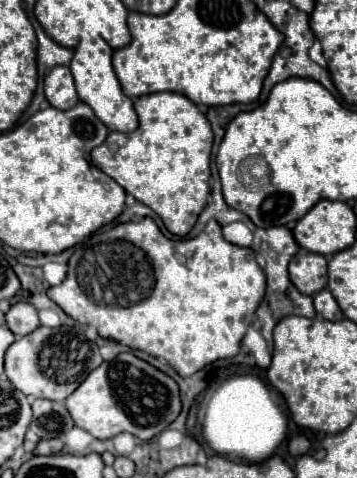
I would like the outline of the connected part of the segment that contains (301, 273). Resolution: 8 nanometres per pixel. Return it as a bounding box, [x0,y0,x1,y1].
[288,251,326,295]

